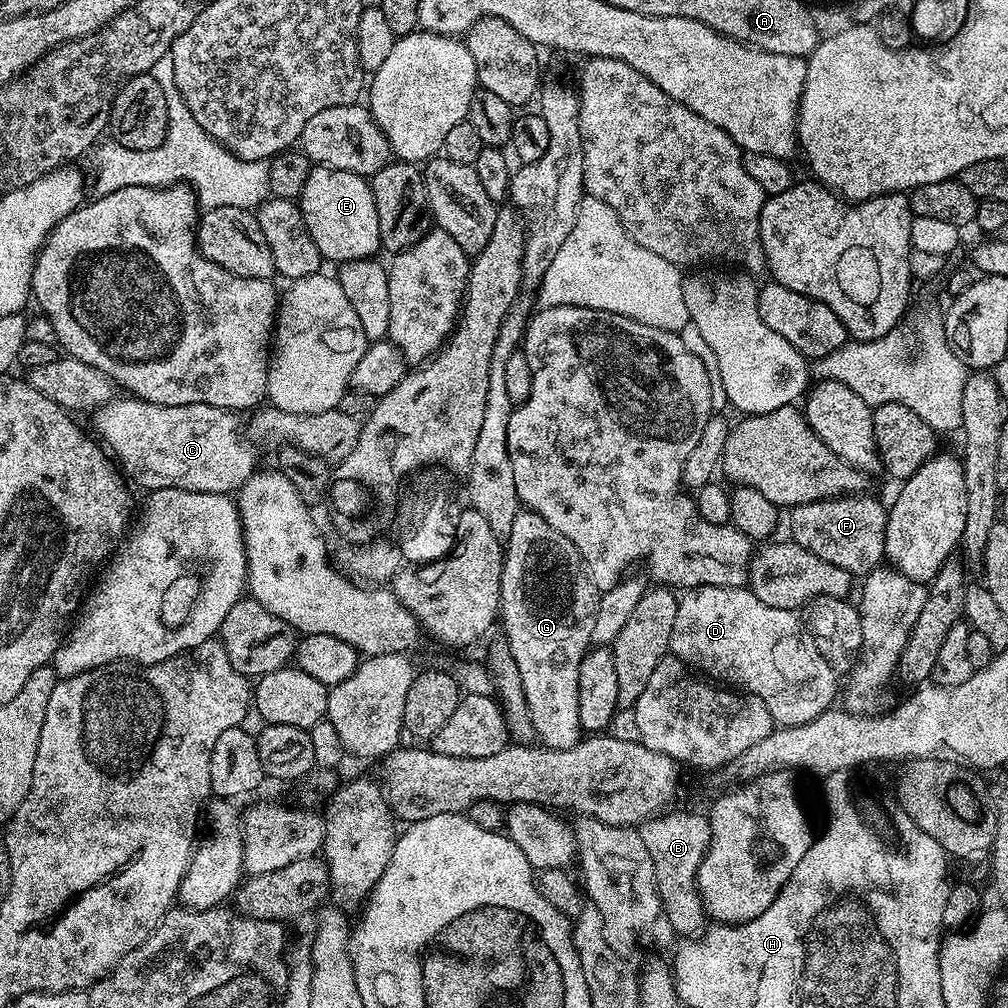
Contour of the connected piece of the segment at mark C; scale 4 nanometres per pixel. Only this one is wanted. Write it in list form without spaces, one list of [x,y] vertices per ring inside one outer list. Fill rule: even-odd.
[[[113,398],[96,409],[95,435],[144,490],[177,488],[236,494],[257,471],[257,449],[242,431],[242,420],[235,411],[205,404],[162,406],[135,398],[123,399]]]

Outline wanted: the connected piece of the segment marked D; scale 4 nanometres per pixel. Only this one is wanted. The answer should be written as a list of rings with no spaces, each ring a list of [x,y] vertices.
[[[702,586],[701,588],[694,588],[685,591],[678,599],[678,614],[674,618],[674,634],[670,634],[670,652],[671,655],[678,657],[681,662],[688,665],[689,668],[695,670],[697,673],[703,674],[713,681],[723,682],[725,685],[731,686],[741,693],[762,698],[762,702],[766,702],[766,710],[770,710],[772,719],[777,725],[793,728],[799,724],[810,722],[828,711],[829,708],[833,707],[835,700],[832,699],[835,696],[837,699],[838,696],[838,688],[836,692],[838,674],[826,662],[826,658],[822,658],[822,654],[816,645],[816,639],[812,637],[812,633],[802,623],[801,617],[800,620],[798,617],[799,615],[796,612],[774,610],[774,606],[766,606],[766,602],[758,602],[758,598],[752,593],[751,587],[748,586],[743,588],[727,588],[726,586]]]

